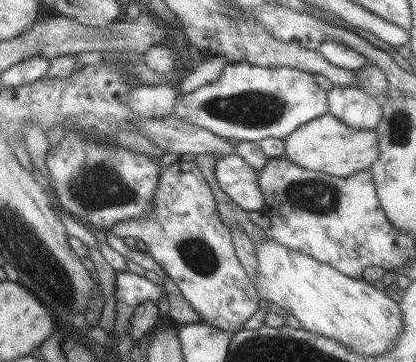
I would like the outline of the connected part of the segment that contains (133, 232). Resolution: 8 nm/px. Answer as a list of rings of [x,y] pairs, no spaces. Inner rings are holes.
[[[195,160],[177,161],[161,171],[157,187],[152,195],[152,212],[138,218],[127,218],[114,223],[110,231],[116,237],[132,237],[145,242],[147,252],[153,256],[167,276],[179,286],[181,295],[191,304],[195,312],[201,316],[201,321],[232,332],[241,331],[245,323],[264,305],[257,293],[254,283],[241,266],[231,239],[230,229],[223,225],[217,209],[217,202],[210,183],[205,179],[201,168]]]

